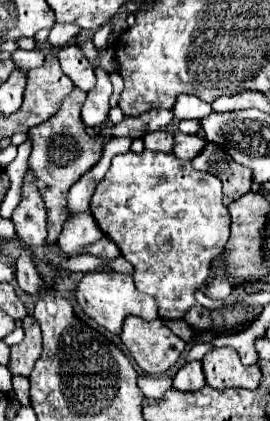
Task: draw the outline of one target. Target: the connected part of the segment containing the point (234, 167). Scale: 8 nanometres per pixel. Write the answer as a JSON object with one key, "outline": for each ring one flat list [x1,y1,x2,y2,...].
{"outline":[[207,144,203,152,191,160,195,170,205,170,215,174,223,182,223,204,229,206,233,200,243,196,251,190,251,170,245,166,235,164,231,158,227,158,227,152,219,148,217,144]]}

